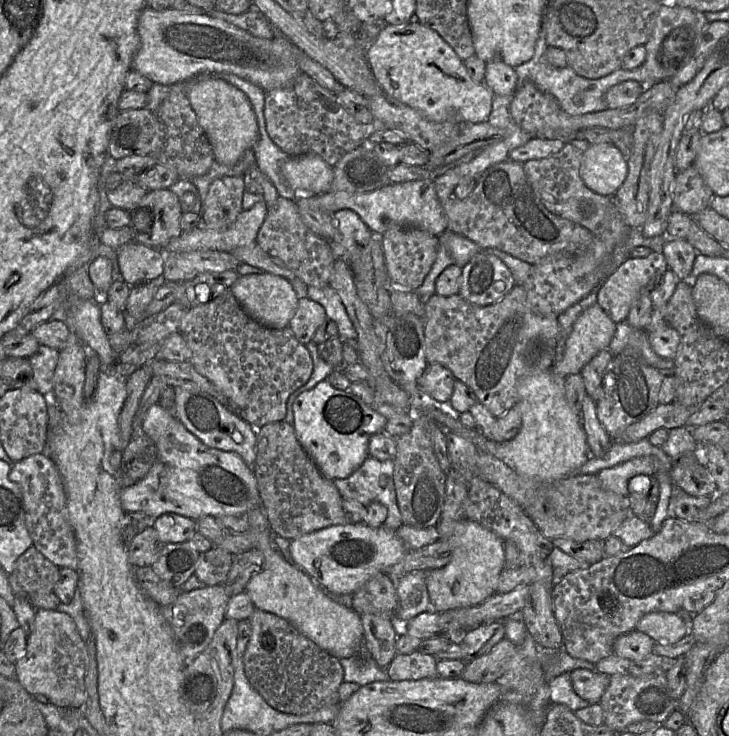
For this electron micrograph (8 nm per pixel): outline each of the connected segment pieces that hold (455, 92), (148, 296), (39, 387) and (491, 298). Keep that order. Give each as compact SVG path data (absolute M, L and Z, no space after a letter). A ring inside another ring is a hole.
M412 20L405 24L387 24L366 48L369 67L383 91L390 97L420 112L434 122L487 122L494 99L493 92L484 84L475 82L467 72L464 61L435 30Z
M163 276L131 287L129 297L126 302L124 314L126 315L126 326L133 324L144 318L145 311L152 301L157 289L166 282Z
M40 345L30 358L36 391L51 396L54 389L54 372L59 358L59 350Z
M483 249L462 268L459 295L472 305L488 306L501 301L515 285L507 265Z

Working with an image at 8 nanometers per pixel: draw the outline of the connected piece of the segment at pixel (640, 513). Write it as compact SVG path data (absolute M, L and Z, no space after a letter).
M638 475L630 480L629 485L630 512L643 521L651 520L659 502L659 481L646 475Z

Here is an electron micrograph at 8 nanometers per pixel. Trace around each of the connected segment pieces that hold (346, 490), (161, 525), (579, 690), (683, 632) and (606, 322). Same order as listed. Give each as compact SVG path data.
M368 456L349 477L333 482L343 498L356 500L364 506L379 502L387 508L384 526L397 531L402 518L393 481L393 460L380 461Z
M165 513L153 520L160 545L188 541L196 530L195 520L176 514Z
M575 669L570 673L573 690L589 704L599 703L610 676L597 670Z
M663 611L642 616L635 630L647 634L656 643L673 643L689 634L685 619L680 614Z
M598 303L577 318L566 341L564 353L552 366L555 375L566 378L581 372L601 350L609 349L616 323Z

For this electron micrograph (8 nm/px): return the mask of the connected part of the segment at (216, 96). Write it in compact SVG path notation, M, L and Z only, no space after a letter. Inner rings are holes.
M217 75L200 76L200 77L194 78L191 81L181 82L181 83L187 83L187 85L188 85L186 95L190 100L191 107L193 108L193 110L197 116L199 124L203 128L206 136L212 146L213 153L215 156L215 161L218 163L221 163L223 165L235 165L247 150L252 149L252 147L254 146L254 144L257 142L257 140L259 138L259 129L258 129L257 119L256 119L256 115L252 108L249 98L242 90L240 90L236 86L232 85L231 83L227 82L226 80L224 80L223 78L221 78Z

